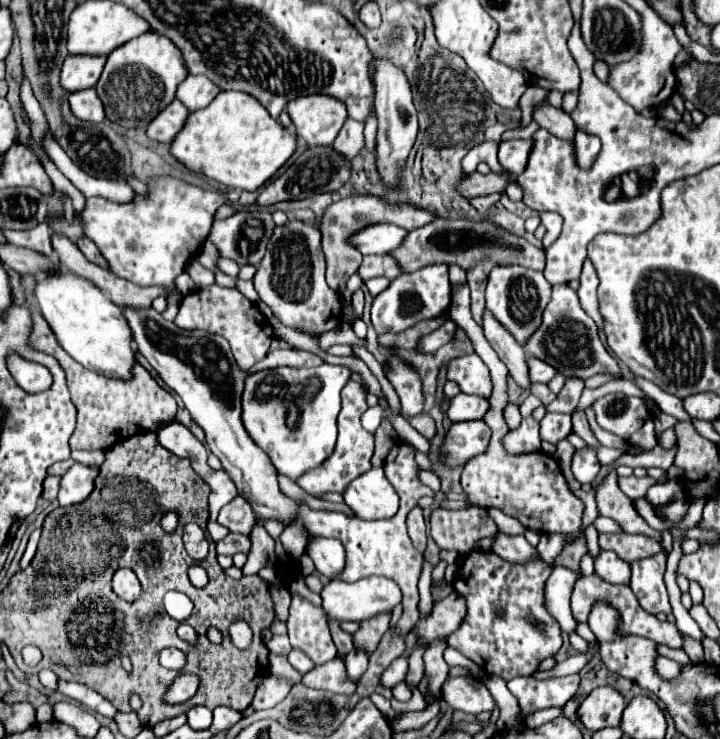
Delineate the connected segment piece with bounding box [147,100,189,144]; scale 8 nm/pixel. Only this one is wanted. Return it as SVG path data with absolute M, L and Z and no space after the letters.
M175 100L171 102L171 106L167 106L167 110L163 110L163 114L159 114L159 118L155 118L155 122L151 122L151 126L147 126L147 136L157 142L169 144L185 126L187 116L189 110L179 100Z

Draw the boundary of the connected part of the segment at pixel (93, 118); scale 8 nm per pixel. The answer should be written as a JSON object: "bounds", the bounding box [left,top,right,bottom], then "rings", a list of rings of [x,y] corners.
{"bounds":[69,88,105,122],"rings":[[[93,88],[87,90],[79,90],[79,92],[71,92],[69,94],[69,104],[73,114],[79,120],[87,120],[87,122],[101,122],[105,118],[103,112],[103,104],[97,98],[97,92]]]}

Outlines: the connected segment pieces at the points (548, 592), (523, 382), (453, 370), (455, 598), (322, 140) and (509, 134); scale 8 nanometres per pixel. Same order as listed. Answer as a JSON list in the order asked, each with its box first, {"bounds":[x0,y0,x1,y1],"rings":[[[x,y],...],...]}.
[{"bounds":[545,566,581,634],"rings":[[[553,566],[553,572],[545,584],[545,606],[551,610],[551,616],[559,622],[561,630],[567,634],[575,632],[575,618],[571,618],[569,610],[569,596],[571,596],[571,586],[581,578],[581,574],[573,572],[567,566]]]},{"bounds":[483,310,531,388],"rings":[[[489,310],[483,312],[483,332],[485,332],[485,338],[491,344],[491,348],[499,354],[499,358],[509,368],[511,378],[521,388],[529,388],[531,382],[527,380],[527,362],[525,362],[523,346],[511,336],[511,332],[505,326],[501,326],[495,320],[495,316]]]},{"bounds":[446,354,491,398],"rings":[[[477,354],[465,355],[450,361],[446,378],[457,382],[463,393],[477,394],[483,398],[491,396],[491,376],[487,364]]]},{"bounds":[417,592,465,642],"rings":[[[451,592],[447,598],[439,600],[433,606],[433,612],[427,620],[417,622],[417,636],[425,636],[429,642],[435,638],[445,638],[455,628],[461,626],[465,618],[465,600],[461,594]]]},{"bounds":[287,94,347,146],"rings":[[[325,94],[299,96],[287,104],[287,112],[297,128],[297,136],[309,146],[331,146],[347,120],[345,104]]]},{"bounds":[501,122,539,140],"rings":[[[531,122],[527,128],[513,128],[513,130],[507,130],[503,134],[501,140],[511,140],[511,138],[531,138],[535,134],[535,130],[539,130],[539,126],[535,122]]]}]

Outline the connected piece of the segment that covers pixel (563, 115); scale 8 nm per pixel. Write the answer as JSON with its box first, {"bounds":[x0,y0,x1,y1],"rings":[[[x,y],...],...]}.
{"bounds":[533,102,575,140],"rings":[[[539,102],[535,108],[533,108],[533,120],[549,130],[551,134],[559,136],[559,138],[567,138],[567,140],[573,140],[575,136],[575,124],[571,120],[571,116],[567,112],[563,112],[561,108],[553,108],[549,102]]]}

